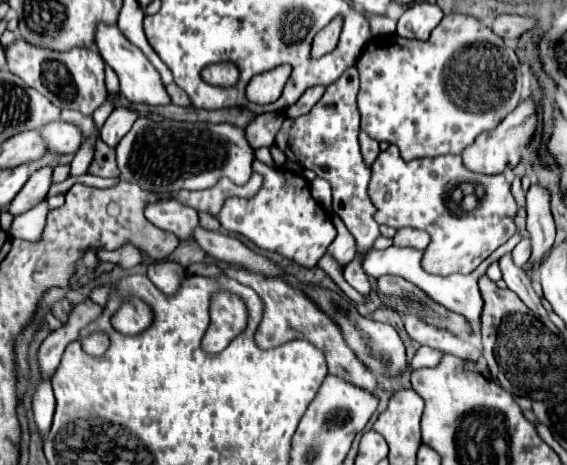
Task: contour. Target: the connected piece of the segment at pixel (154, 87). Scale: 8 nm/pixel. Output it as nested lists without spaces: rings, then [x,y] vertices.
[[[98,24],[96,30],[96,46],[98,52],[102,54],[104,62],[108,66],[112,66],[112,70],[118,74],[120,78],[120,92],[124,94],[126,100],[134,102],[134,104],[148,104],[148,106],[164,106],[170,104],[170,96],[160,80],[158,70],[150,64],[150,60],[136,48],[132,46],[124,34],[118,30],[118,26],[108,26],[108,24]]]

